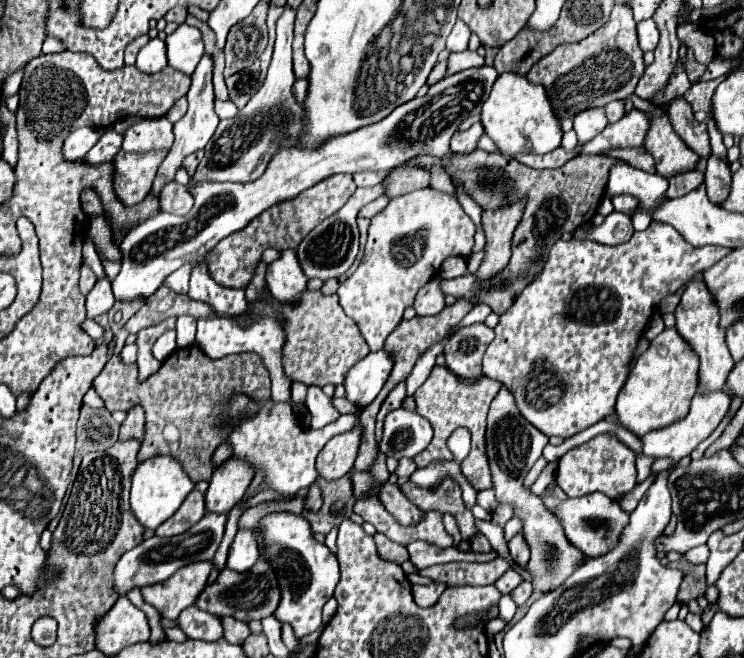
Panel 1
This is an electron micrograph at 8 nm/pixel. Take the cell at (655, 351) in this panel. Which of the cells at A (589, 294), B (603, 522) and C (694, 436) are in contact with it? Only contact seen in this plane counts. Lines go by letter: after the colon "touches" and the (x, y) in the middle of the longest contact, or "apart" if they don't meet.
A: touches (622, 386)
B: apart
C: touches (674, 422)

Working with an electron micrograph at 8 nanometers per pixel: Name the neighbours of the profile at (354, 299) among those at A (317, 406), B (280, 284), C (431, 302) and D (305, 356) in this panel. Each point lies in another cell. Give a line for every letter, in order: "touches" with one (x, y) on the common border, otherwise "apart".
A: apart
B: apart
C: touches (420, 288)
D: touches (353, 320)

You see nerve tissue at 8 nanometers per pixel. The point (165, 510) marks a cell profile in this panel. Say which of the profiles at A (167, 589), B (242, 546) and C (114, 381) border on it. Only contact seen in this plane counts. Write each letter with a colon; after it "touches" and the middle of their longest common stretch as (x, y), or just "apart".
A: apart
B: apart
C: touches (172, 457)

